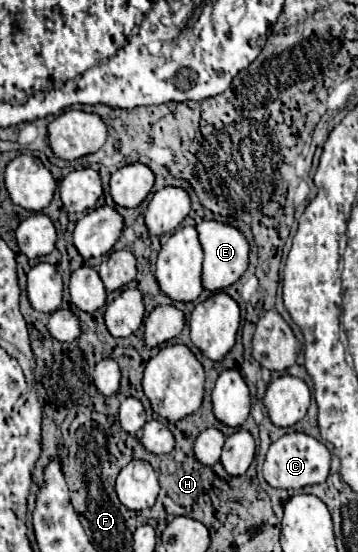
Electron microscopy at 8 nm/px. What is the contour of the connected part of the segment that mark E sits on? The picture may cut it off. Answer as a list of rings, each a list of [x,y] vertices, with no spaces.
[[[203,221],[197,225],[197,233],[199,233],[199,243],[203,247],[205,259],[203,259],[203,289],[215,293],[215,291],[223,291],[229,285],[233,285],[247,269],[249,263],[249,245],[245,241],[245,237],[229,225],[217,223],[217,221]]]

